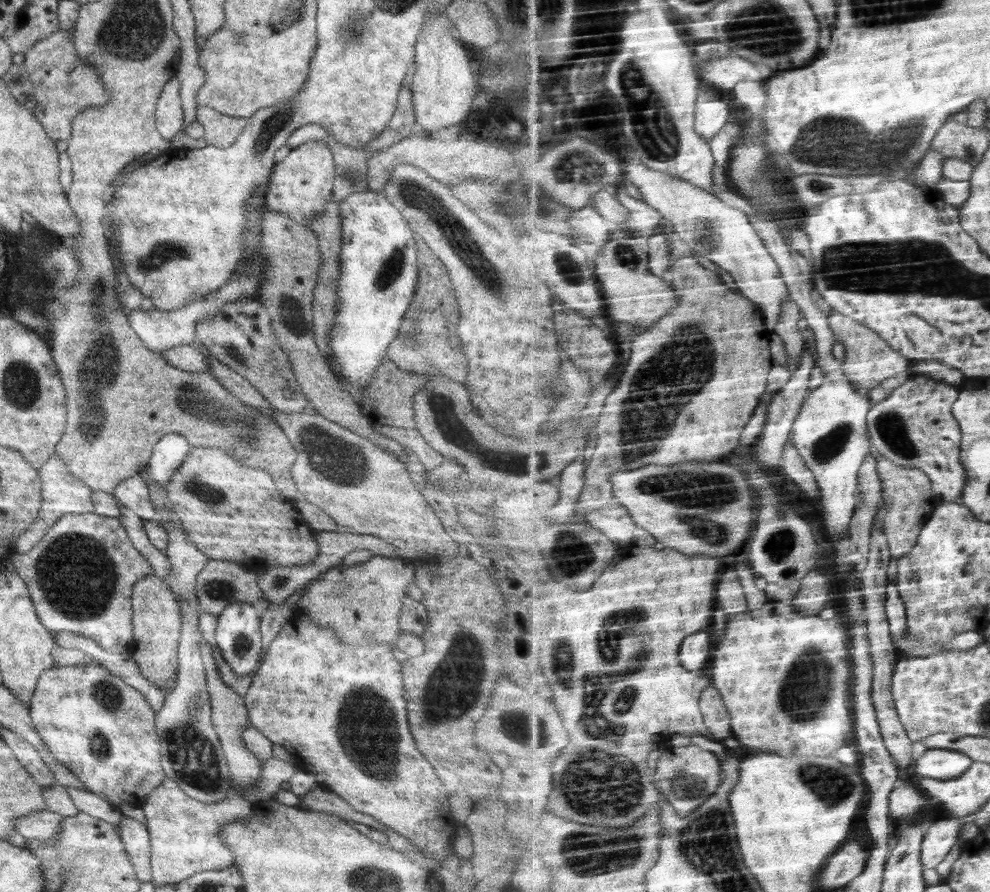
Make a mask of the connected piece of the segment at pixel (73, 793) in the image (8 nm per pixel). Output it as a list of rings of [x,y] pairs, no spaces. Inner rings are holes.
[[[67,786],[66,792],[68,792],[68,796],[72,798],[74,806],[80,812],[106,821],[116,826],[116,828],[120,828],[120,825],[122,825],[121,811],[111,804],[108,804],[108,802],[98,795],[90,793],[90,791],[82,791],[82,789],[72,786]]]

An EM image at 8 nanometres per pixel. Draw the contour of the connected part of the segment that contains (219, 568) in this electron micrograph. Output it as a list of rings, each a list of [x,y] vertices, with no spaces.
[[[208,559],[202,571],[198,573],[195,594],[200,610],[216,616],[232,603],[246,603],[254,606],[260,600],[265,600],[262,589],[257,583],[256,570],[249,569],[242,563],[229,560]]]

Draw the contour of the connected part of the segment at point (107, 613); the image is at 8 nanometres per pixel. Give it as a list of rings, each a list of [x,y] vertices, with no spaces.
[[[96,512],[62,515],[34,548],[26,553],[12,553],[10,562],[16,567],[16,574],[26,583],[38,619],[48,631],[84,636],[94,640],[106,653],[129,652],[129,645],[133,642],[132,587],[154,570],[134,548],[119,518],[98,515]]]

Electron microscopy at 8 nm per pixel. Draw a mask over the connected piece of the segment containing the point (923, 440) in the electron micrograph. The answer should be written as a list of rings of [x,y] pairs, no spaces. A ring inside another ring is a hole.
[[[916,375],[897,388],[884,402],[872,408],[869,416],[874,449],[894,460],[898,466],[922,468],[934,482],[934,494],[944,502],[962,502],[969,469],[962,460],[965,438],[962,426],[953,413],[961,387],[928,375]]]

